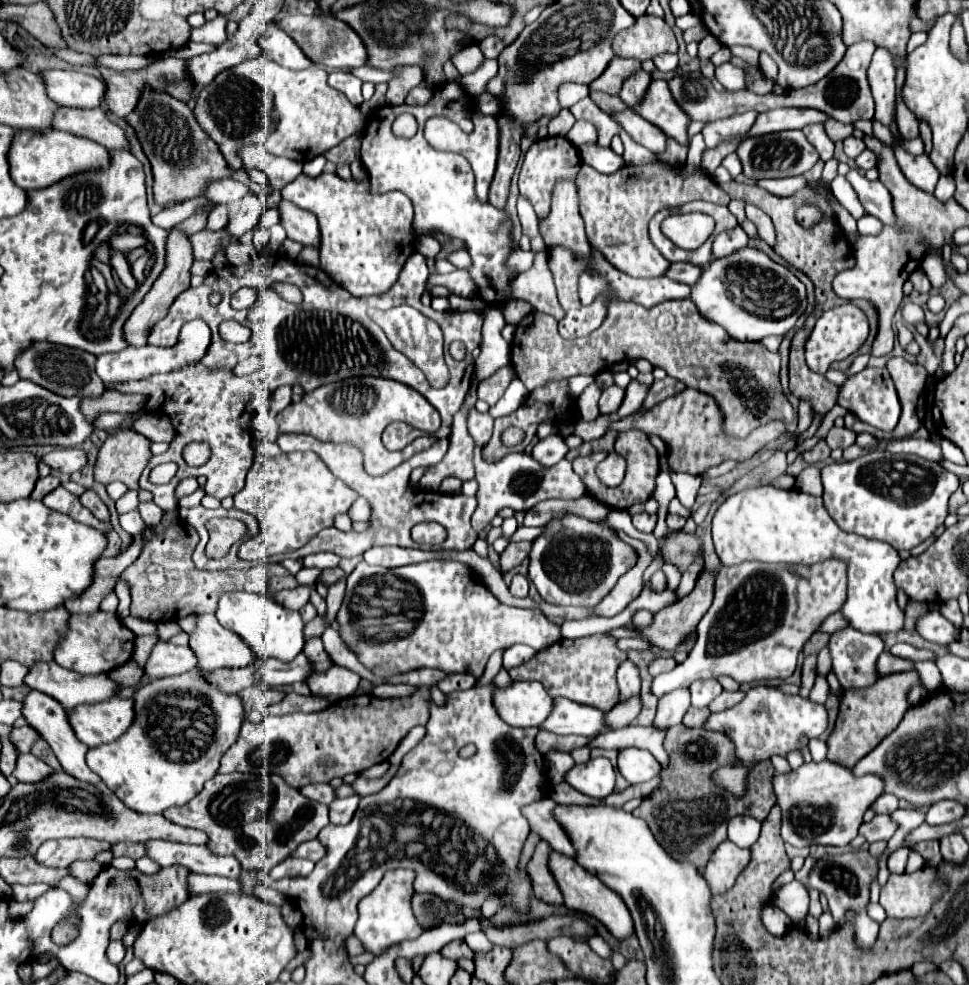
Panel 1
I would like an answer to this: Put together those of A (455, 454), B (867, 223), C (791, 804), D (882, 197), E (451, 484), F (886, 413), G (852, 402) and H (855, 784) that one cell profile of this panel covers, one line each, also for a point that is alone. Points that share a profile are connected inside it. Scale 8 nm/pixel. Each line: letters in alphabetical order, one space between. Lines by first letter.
A
B
C H
D
E
F G

